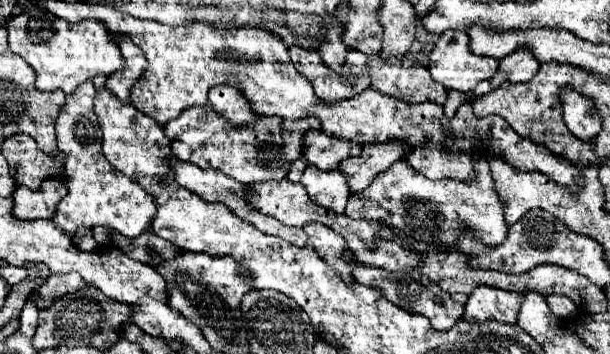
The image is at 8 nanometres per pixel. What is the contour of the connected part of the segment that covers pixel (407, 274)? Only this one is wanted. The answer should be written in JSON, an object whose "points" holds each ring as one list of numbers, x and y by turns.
{"points":[[347,248,347,258,351,258,351,270,355,270,355,280,367,286,375,286,381,288,385,298,391,300,395,306,413,312,413,314,421,314,425,318,429,318,431,326,435,330,447,330,451,328,457,320,461,320,463,316,463,304,457,304,455,300,451,300,451,296,443,290,439,290,439,286,435,286,435,282,431,282,425,274,419,274,419,270,415,268,403,268,399,272,389,272,383,268,375,268,375,266,363,266,359,264,359,260,355,260,353,252]]}

